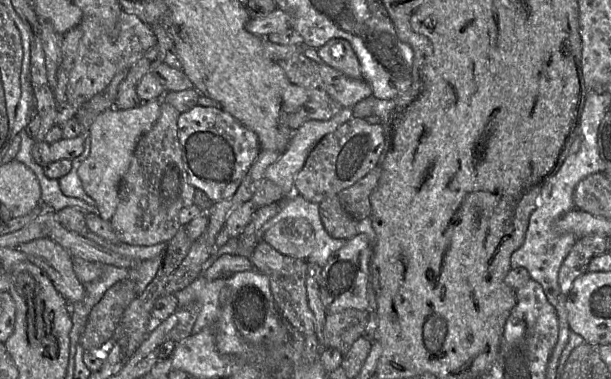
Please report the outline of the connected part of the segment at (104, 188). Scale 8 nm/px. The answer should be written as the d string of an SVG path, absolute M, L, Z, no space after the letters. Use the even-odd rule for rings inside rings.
M158 100L149 101L137 108L118 110L112 108L100 114L90 126L90 154L78 169L78 177L86 194L96 203L96 210L105 221L111 221L118 204L118 187L127 172L134 150L141 136L148 132L160 115Z

